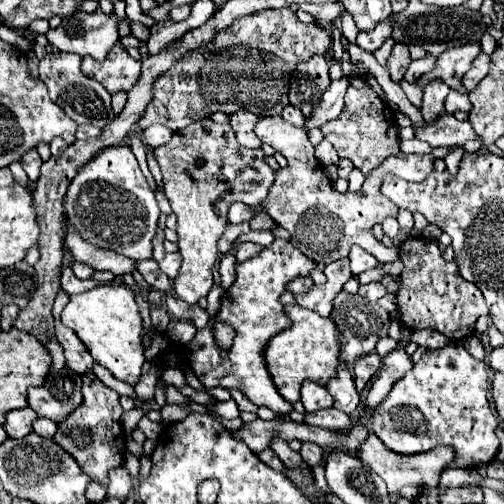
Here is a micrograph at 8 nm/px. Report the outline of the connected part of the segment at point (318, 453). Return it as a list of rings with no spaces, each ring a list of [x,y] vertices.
[[[305,442],[305,444],[301,446],[301,452],[299,452],[299,454],[303,456],[303,460],[305,460],[311,468],[323,462],[323,450],[321,450],[321,446],[317,446],[317,444]]]

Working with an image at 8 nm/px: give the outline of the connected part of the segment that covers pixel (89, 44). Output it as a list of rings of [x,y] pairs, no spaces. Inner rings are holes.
[[[101,10],[95,14],[77,12],[61,22],[61,26],[49,30],[47,40],[59,52],[75,52],[79,56],[93,56],[103,60],[113,44],[117,44],[117,22]]]

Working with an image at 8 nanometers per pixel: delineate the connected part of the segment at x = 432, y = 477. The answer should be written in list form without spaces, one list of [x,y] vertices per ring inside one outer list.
[[[369,434],[369,438],[365,440],[365,444],[361,446],[359,454],[357,454],[359,460],[363,460],[365,464],[369,464],[369,468],[373,472],[377,472],[383,480],[385,480],[387,488],[389,488],[389,494],[397,494],[403,486],[421,486],[427,490],[433,490],[437,484],[439,484],[439,478],[441,478],[441,472],[453,462],[455,458],[455,450],[451,446],[437,446],[429,452],[419,452],[419,454],[399,454],[399,452],[393,452],[389,450],[375,434]]]

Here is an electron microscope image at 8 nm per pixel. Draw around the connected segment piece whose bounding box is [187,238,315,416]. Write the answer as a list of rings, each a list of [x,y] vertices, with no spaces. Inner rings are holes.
[[[275,238],[269,247],[265,247],[253,258],[245,260],[237,266],[237,278],[233,286],[225,292],[223,304],[215,318],[209,320],[209,324],[201,330],[197,330],[195,338],[187,344],[189,352],[189,364],[197,378],[203,382],[207,390],[211,388],[227,388],[227,390],[241,390],[255,406],[267,406],[277,416],[287,416],[293,410],[293,404],[289,404],[279,392],[277,386],[267,370],[265,362],[265,348],[273,336],[287,330],[291,326],[289,316],[285,314],[285,308],[281,304],[281,294],[287,290],[287,284],[295,278],[311,278],[311,270],[315,268],[313,260],[307,256],[301,256],[297,248],[293,248],[287,240]],[[215,322],[233,324],[235,338],[233,346],[227,350],[227,358],[221,356],[221,350],[215,342]]]

